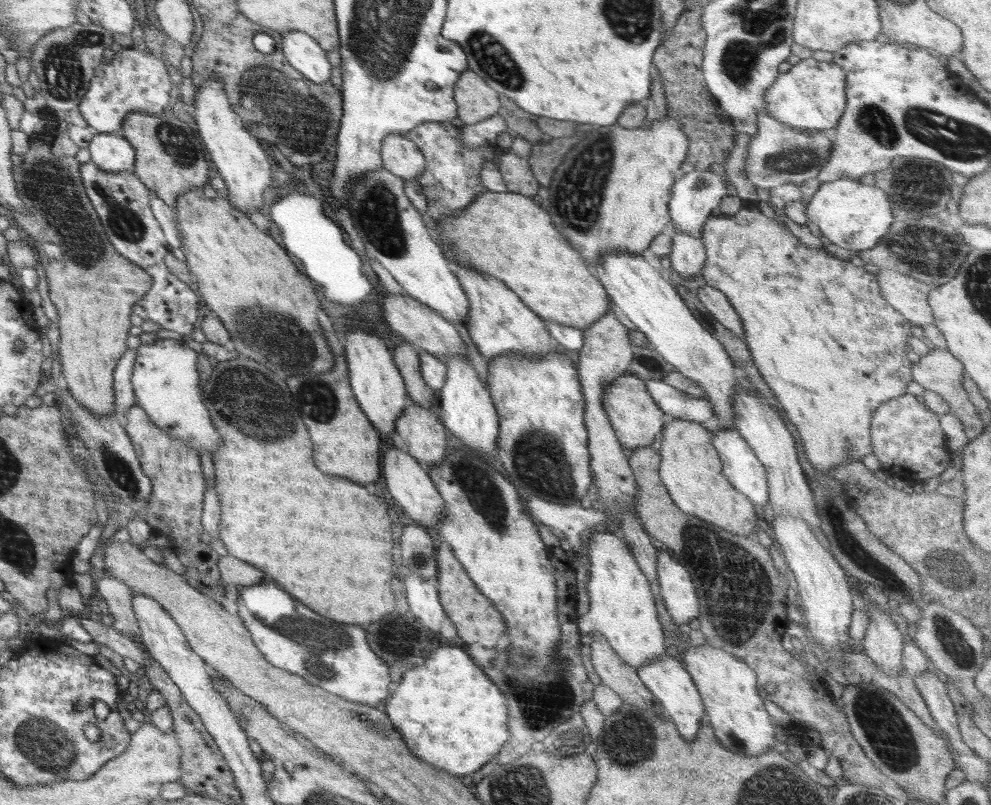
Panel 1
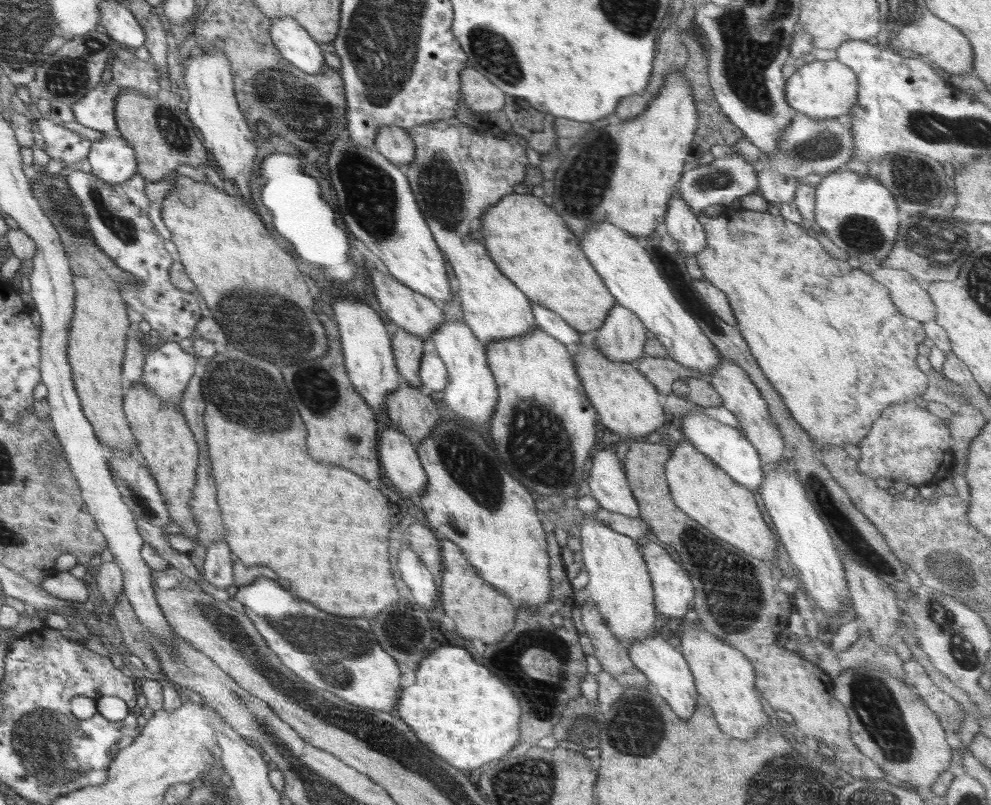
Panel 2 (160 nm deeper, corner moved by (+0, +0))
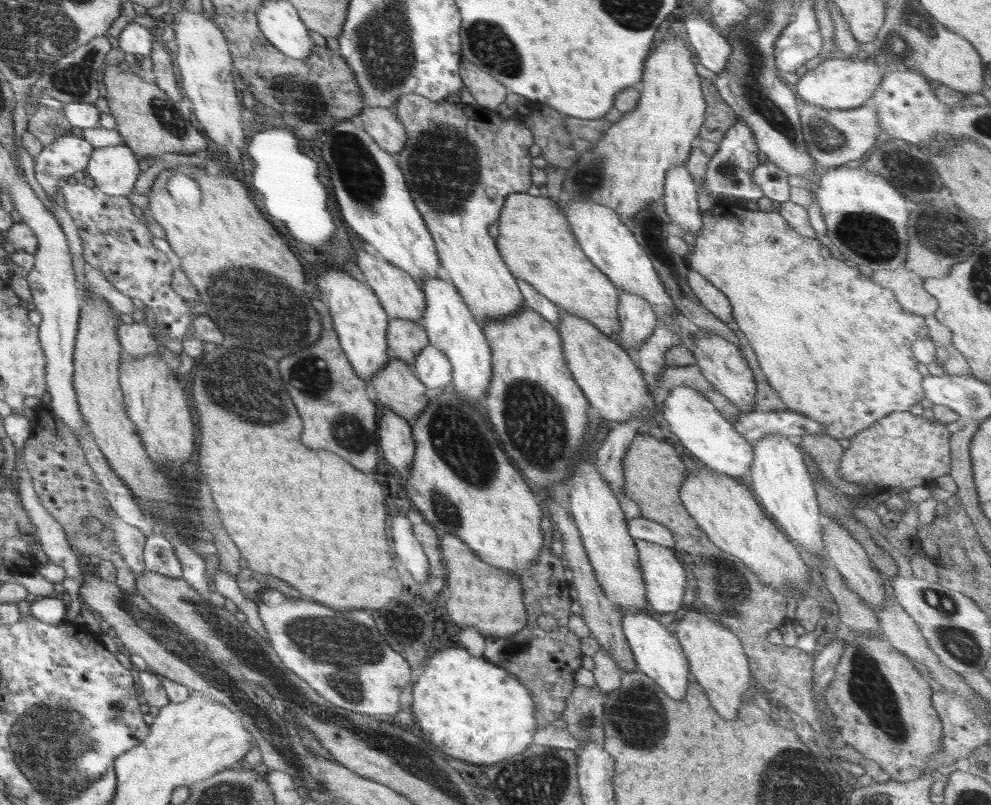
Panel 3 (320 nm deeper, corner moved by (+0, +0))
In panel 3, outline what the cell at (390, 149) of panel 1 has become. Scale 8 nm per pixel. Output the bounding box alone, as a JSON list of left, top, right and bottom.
[358,107,406,156]

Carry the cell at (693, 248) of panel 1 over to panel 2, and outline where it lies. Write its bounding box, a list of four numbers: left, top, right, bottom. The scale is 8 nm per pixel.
[666,193,706,256]

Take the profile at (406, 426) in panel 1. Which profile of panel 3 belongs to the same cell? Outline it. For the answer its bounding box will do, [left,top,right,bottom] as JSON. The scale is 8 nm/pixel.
[370,355,431,422]

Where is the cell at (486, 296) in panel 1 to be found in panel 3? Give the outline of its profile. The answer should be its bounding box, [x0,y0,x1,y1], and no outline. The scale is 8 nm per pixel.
[393,93,535,326]

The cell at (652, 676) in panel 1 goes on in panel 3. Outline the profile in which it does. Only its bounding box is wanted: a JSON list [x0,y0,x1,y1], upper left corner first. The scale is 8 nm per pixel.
[621,611,692,700]

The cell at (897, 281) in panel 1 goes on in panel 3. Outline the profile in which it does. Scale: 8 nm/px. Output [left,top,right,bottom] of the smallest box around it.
[870,268,938,316]

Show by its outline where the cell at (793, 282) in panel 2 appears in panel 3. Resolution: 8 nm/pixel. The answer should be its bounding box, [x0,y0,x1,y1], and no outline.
[687,209,929,440]

